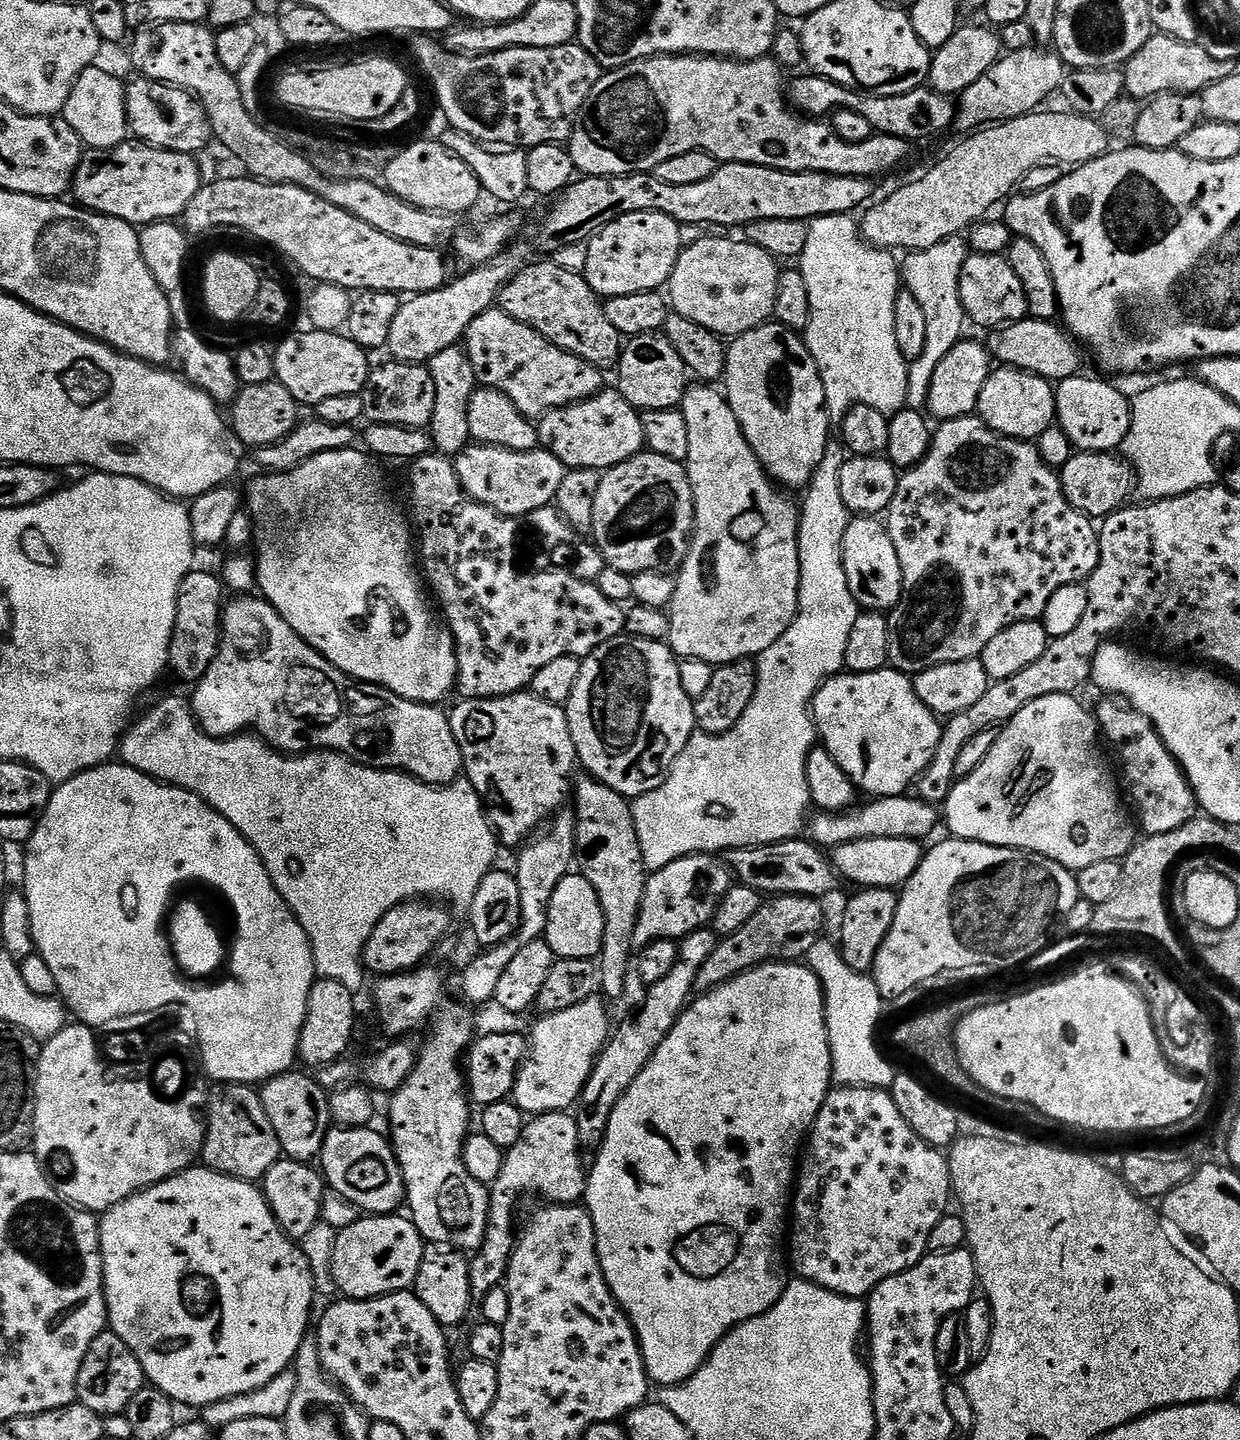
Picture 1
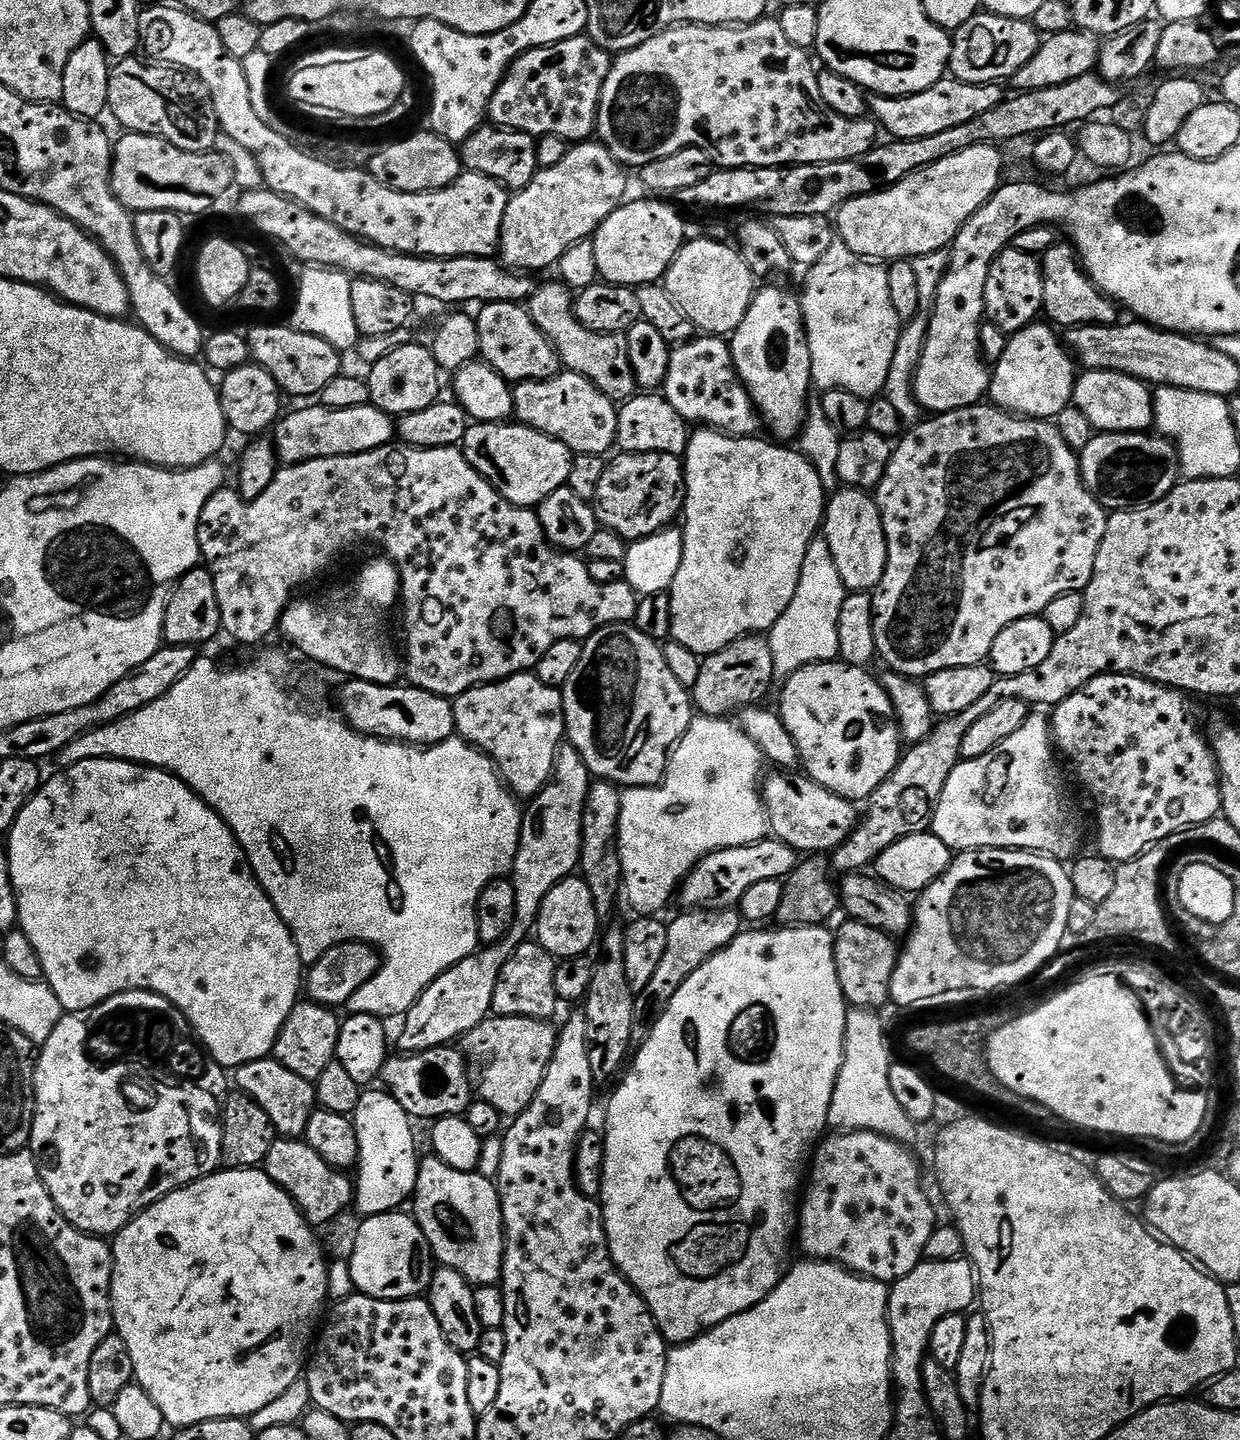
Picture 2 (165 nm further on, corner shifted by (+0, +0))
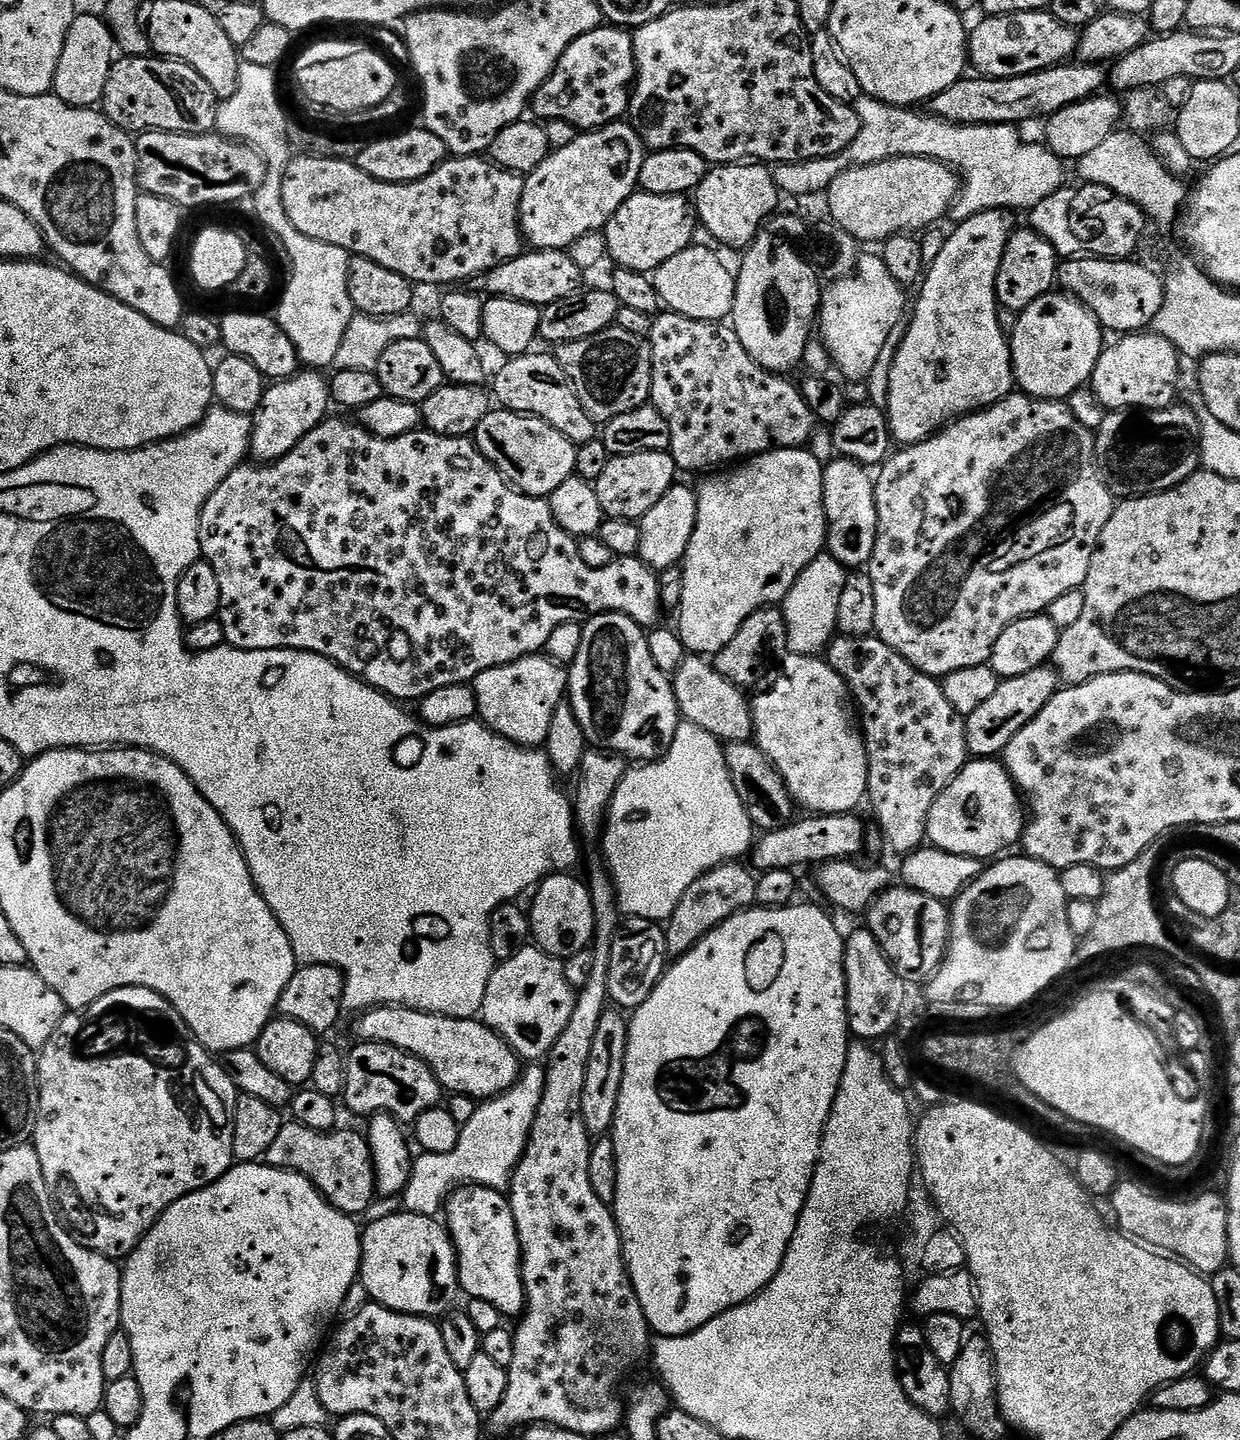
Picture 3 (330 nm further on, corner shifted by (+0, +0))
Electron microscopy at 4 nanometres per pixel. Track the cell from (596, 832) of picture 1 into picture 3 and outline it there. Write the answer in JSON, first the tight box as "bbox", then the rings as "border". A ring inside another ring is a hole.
{"bbox":[582,1010,628,1138],"border":[[[620,1010],[604,1012],[590,1046],[590,1058],[586,1062],[586,1082],[582,1082],[582,1122],[586,1122],[588,1135],[593,1138],[607,1137],[612,1131],[612,1123],[618,1110],[618,1094],[622,1090],[627,1045],[628,1020],[625,1013]]]}

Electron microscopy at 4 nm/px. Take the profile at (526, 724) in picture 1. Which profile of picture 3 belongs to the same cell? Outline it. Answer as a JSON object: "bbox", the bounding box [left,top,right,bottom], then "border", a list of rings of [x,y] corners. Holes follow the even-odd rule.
{"bbox":[470,654,568,748],"border":[[[547,654],[523,656],[509,664],[482,670],[482,674],[478,674],[478,678],[471,681],[470,686],[476,695],[476,716],[486,727],[502,734],[502,738],[510,742],[521,744],[523,748],[536,748],[547,741],[554,710],[558,710],[558,706],[565,703],[568,690],[568,668],[551,660]]]}

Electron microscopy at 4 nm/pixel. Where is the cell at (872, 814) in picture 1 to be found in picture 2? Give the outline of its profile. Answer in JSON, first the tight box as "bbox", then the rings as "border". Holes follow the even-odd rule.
{"bbox":[762,770,858,854],"border":[[[772,770],[762,780],[762,799],[764,813],[768,815],[768,826],[771,835],[786,846],[790,846],[798,854],[831,854],[838,846],[842,846],[849,838],[858,823],[857,805],[845,796],[826,790],[818,782],[814,782],[807,774],[796,770]]]}

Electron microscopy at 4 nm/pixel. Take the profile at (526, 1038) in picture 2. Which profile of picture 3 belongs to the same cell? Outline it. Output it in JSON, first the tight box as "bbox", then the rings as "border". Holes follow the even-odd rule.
{"bbox":[356,1006,520,1102],"border":[[[385,1006],[370,1008],[357,1020],[360,1021],[356,1024],[356,1032],[361,1041],[389,1044],[422,1058],[422,1062],[434,1070],[445,1093],[470,1096],[477,1102],[483,1102],[510,1090],[520,1078],[520,1057],[483,1019],[459,1020],[413,1008]]]}

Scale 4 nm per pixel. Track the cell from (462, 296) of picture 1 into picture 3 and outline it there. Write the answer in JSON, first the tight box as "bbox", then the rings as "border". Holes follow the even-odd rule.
{"bbox":[520,122,646,250],"border":[[[613,122],[594,132],[580,132],[570,146],[557,152],[549,151],[548,157],[538,170],[527,173],[524,193],[520,203],[520,231],[533,249],[568,250],[579,239],[592,233],[599,233],[610,222],[610,218],[637,191],[640,171],[646,149],[631,123]]]}

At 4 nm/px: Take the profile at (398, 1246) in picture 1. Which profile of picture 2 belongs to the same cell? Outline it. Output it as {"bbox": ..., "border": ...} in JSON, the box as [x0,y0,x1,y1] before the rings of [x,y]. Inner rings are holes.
{"bbox":[347,1212,434,1300],"border":[[[380,1212],[359,1221],[350,1240],[352,1256],[347,1257],[359,1295],[379,1300],[410,1300],[427,1293],[434,1271],[432,1247],[426,1242],[426,1234],[422,1234],[415,1215],[406,1213]]]}

